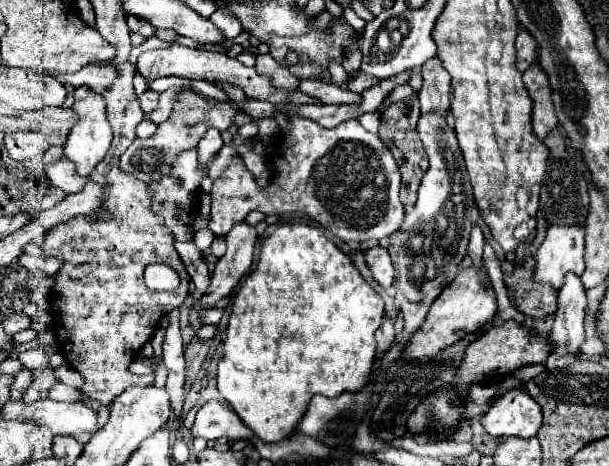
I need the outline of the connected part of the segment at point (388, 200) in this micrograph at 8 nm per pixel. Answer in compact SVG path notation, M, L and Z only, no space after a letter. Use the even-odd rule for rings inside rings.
M288 115L288 131L280 137L274 151L268 155L270 171L274 179L270 179L268 187L258 187L252 173L242 163L240 155L236 155L230 165L222 171L222 175L212 183L210 199L212 199L212 211L208 229L212 229L214 235L222 237L226 235L236 223L244 221L250 211L262 211L264 215L282 215L288 211L304 211L314 221L318 221L324 229L340 237L344 243L360 243L366 239L382 239L396 233L402 225L404 217L404 205L398 199L400 189L400 171L392 157L392 153L384 147L378 135L366 131L356 119L340 123L334 129L320 127L312 119L304 119L298 115Z

